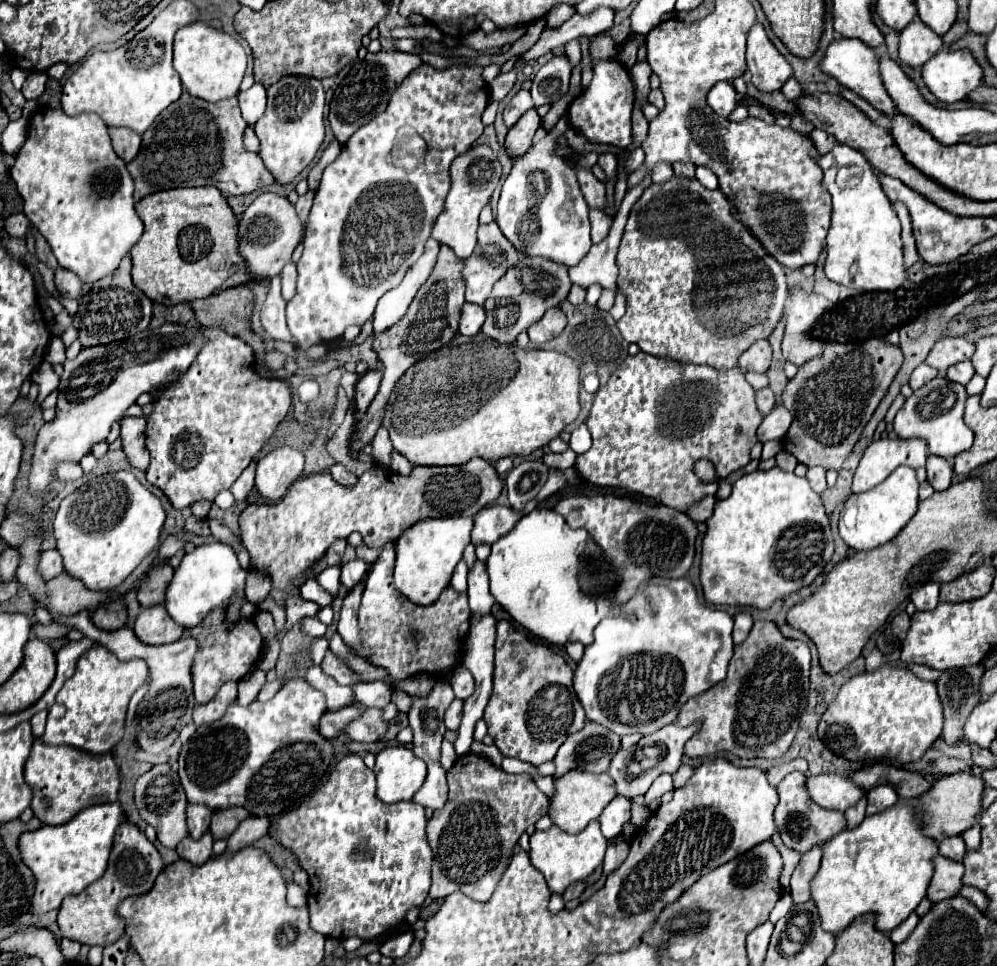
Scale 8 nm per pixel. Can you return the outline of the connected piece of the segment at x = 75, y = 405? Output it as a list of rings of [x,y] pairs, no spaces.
[[[164,323],[122,341],[82,349],[76,359],[64,361],[56,419],[42,425],[36,435],[28,491],[32,495],[46,491],[58,465],[80,463],[84,455],[92,453],[92,447],[106,441],[112,423],[120,421],[126,409],[134,405],[142,393],[154,393],[182,377],[206,341],[200,323],[192,327],[184,323]]]

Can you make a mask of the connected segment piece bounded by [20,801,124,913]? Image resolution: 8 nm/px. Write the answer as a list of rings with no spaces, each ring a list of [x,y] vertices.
[[[104,803],[82,809],[70,823],[52,827],[42,825],[36,831],[28,831],[20,839],[20,851],[24,863],[36,875],[36,893],[32,897],[32,913],[46,913],[58,909],[68,895],[80,893],[104,871],[112,851],[116,829],[122,825],[124,813],[120,803]]]

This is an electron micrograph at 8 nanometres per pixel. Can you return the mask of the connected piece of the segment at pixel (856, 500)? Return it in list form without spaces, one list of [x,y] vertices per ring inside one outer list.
[[[898,467],[874,489],[860,495],[850,495],[850,499],[844,503],[844,509],[840,513],[840,523],[838,523],[840,537],[854,551],[870,551],[878,545],[888,543],[914,517],[920,501],[918,487],[920,483],[916,479],[916,471],[910,467]]]

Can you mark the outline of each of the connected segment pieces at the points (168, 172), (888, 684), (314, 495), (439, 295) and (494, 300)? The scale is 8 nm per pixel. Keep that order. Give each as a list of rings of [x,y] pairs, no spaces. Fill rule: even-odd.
[[[184,91],[182,99],[178,99],[174,107],[168,107],[166,111],[162,111],[162,115],[158,115],[158,119],[152,123],[152,127],[142,135],[142,149],[136,155],[136,159],[128,163],[128,171],[136,183],[134,199],[138,201],[162,189],[202,187],[202,185],[214,185],[224,195],[244,195],[244,193],[256,191],[258,187],[266,187],[274,183],[274,175],[266,169],[262,157],[258,153],[244,149],[244,129],[246,129],[246,123],[240,115],[236,97],[208,103]]]
[[[880,667],[874,673],[860,673],[850,677],[838,691],[834,703],[826,709],[818,725],[820,741],[838,757],[848,761],[918,761],[942,733],[942,705],[936,693],[936,683],[918,679],[906,667]]]
[[[476,457],[460,467],[426,467],[414,465],[408,475],[394,473],[388,467],[374,465],[358,477],[358,483],[344,487],[332,479],[330,473],[318,473],[310,477],[300,477],[286,495],[276,503],[248,505],[240,515],[240,539],[250,553],[250,569],[270,575],[272,587],[284,593],[290,593],[296,587],[296,581],[306,575],[326,553],[326,549],[336,539],[348,539],[350,533],[358,531],[364,537],[368,547],[384,547],[388,541],[396,541],[408,527],[424,519],[442,519],[466,513],[474,517],[480,509],[494,505],[502,493],[502,479],[498,477],[492,463]]]
[[[440,245],[438,263],[436,263],[432,275],[428,277],[428,281],[416,293],[416,297],[410,303],[406,315],[398,323],[394,323],[394,327],[374,335],[372,347],[374,347],[380,363],[384,365],[384,375],[382,375],[380,391],[374,397],[374,401],[370,403],[368,413],[356,425],[356,433],[354,433],[354,439],[352,439],[352,449],[358,451],[374,439],[376,429],[382,425],[382,419],[384,419],[386,399],[390,399],[390,391],[394,389],[394,385],[398,383],[402,373],[406,373],[414,363],[418,363],[418,359],[424,359],[426,355],[430,355],[430,351],[436,351],[438,347],[444,347],[458,333],[458,319],[460,319],[460,311],[462,311],[462,305],[464,305],[462,267],[464,267],[464,261],[458,259],[450,247]]]
[[[522,255],[520,259],[522,261],[518,261],[516,267],[508,269],[508,273],[496,283],[490,299],[484,303],[486,321],[482,325],[482,333],[500,343],[514,343],[522,331],[542,319],[546,309],[560,305],[572,287],[568,279],[568,269],[564,265],[540,257]]]

